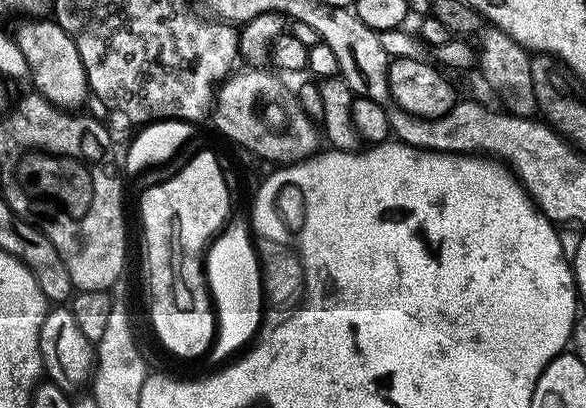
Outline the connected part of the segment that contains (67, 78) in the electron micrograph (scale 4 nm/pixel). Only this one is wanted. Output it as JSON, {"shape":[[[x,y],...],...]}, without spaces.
{"shape":[[[28,20],[16,33],[16,41],[20,52],[24,52],[24,60],[30,69],[29,81],[34,81],[33,89],[47,98],[53,106],[59,108],[78,108],[88,98],[86,73],[80,60],[80,52],[76,52],[76,44],[72,44],[72,36],[60,28],[53,20]]]}

